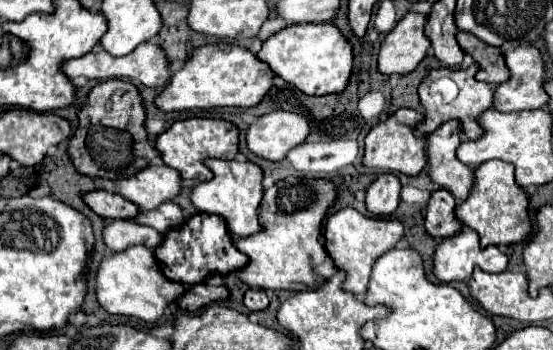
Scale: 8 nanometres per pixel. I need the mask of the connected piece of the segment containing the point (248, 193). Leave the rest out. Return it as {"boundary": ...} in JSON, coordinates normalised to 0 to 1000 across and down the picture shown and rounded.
{"boundary":[[[380,451],[373,457],[373,474],[387,491],[387,509],[380,520],[365,520],[347,549],[347,583],[362,606],[394,611],[409,629],[412,657],[423,674],[452,674],[467,657],[474,657],[474,640],[467,629],[467,589],[474,577],[474,480],[459,463],[430,463],[430,457],[394,457]]]}

